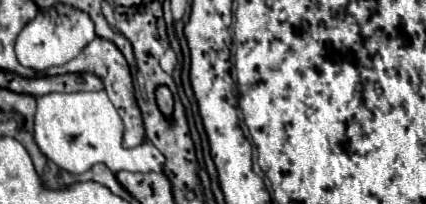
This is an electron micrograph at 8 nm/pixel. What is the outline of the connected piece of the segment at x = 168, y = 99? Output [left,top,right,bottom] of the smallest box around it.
[155,85,173,117]

